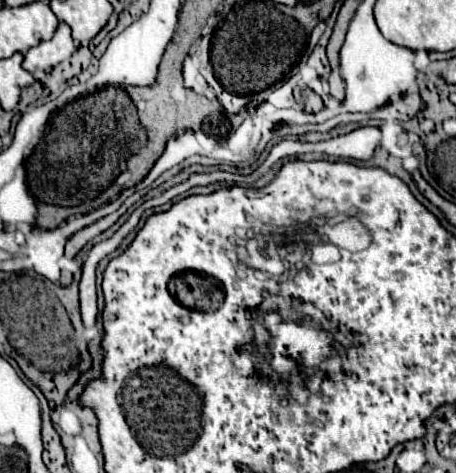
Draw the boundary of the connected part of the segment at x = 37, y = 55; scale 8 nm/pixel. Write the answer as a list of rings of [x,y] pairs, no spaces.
[[[60,23],[50,41],[42,41],[40,45],[28,49],[22,65],[30,73],[34,73],[36,69],[48,69],[58,65],[60,61],[68,59],[72,53],[74,53],[74,41],[70,37],[70,27],[66,23]]]

